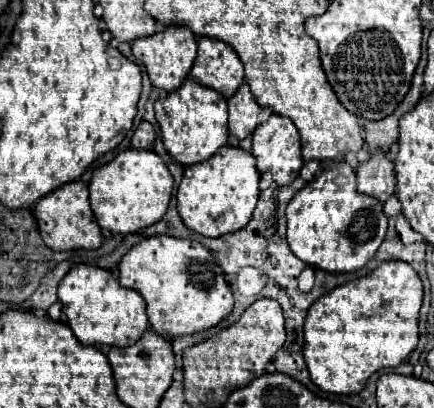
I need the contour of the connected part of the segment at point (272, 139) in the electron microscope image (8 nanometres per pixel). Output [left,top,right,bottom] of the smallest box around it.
[252,114,304,186]

